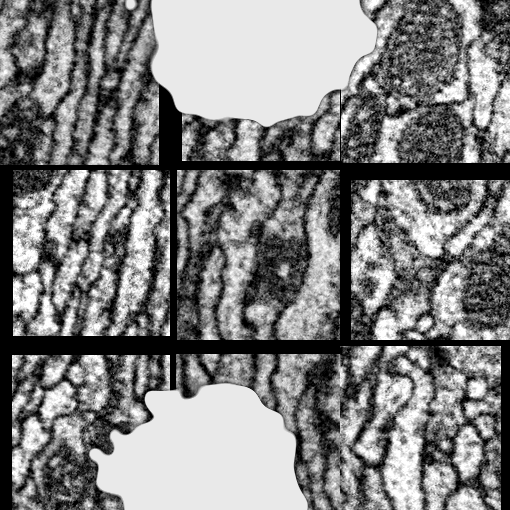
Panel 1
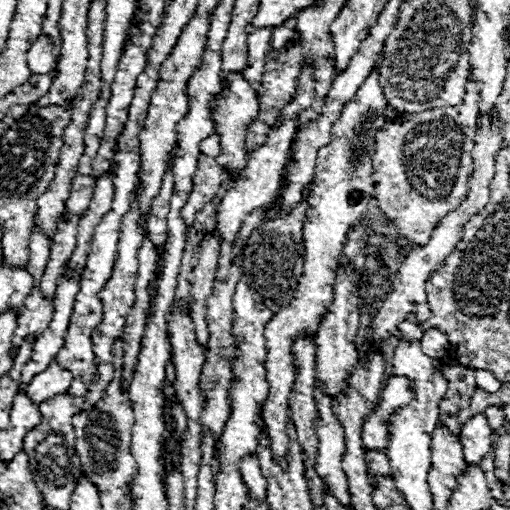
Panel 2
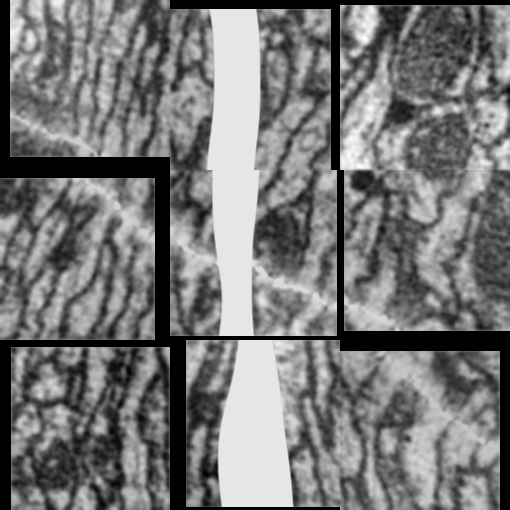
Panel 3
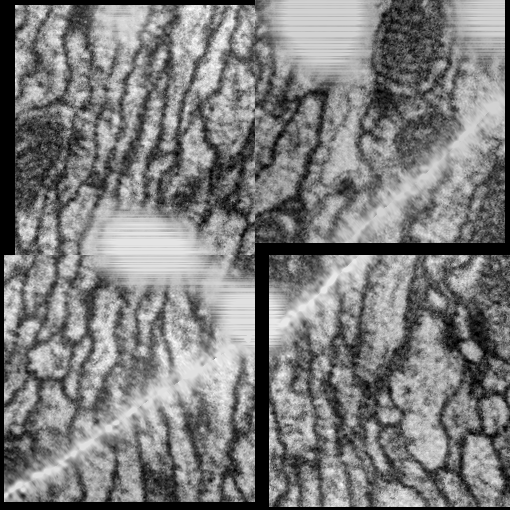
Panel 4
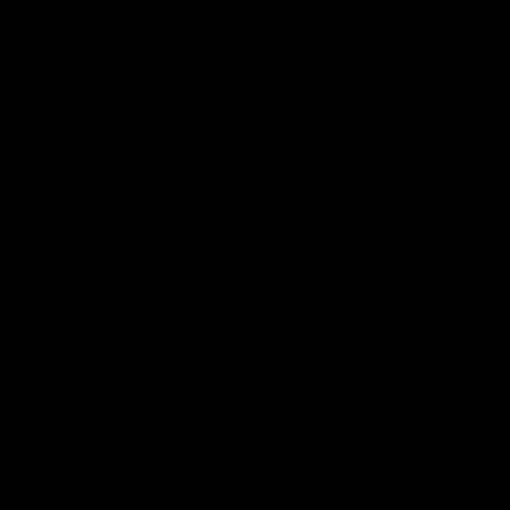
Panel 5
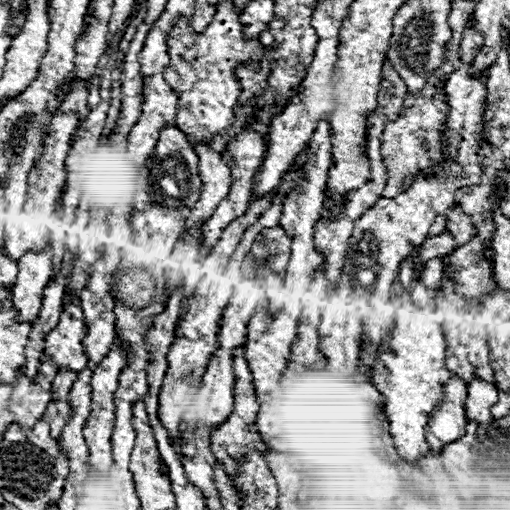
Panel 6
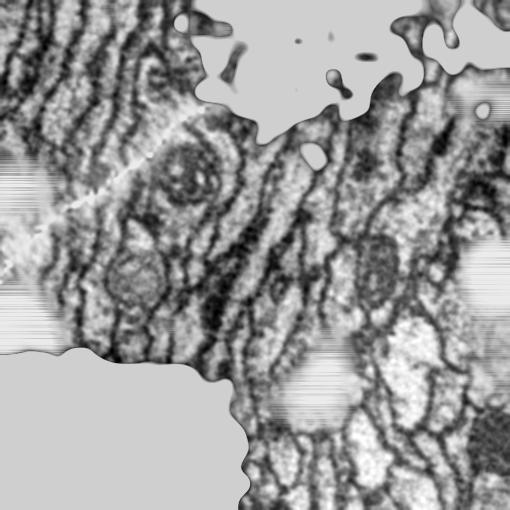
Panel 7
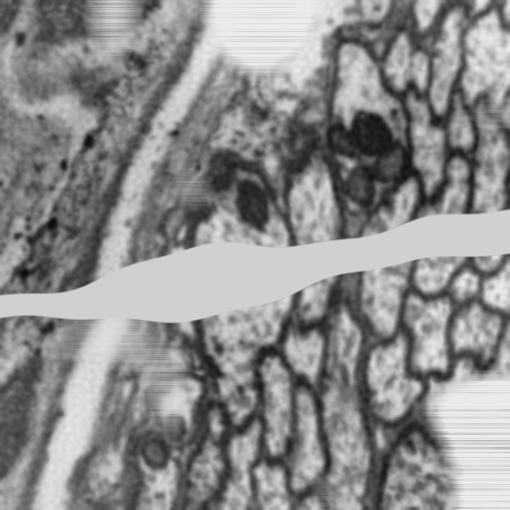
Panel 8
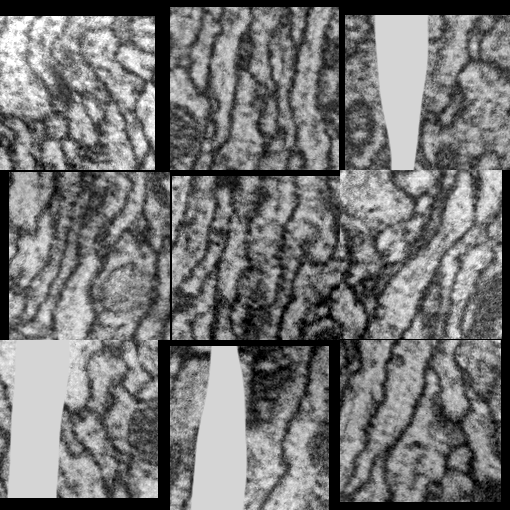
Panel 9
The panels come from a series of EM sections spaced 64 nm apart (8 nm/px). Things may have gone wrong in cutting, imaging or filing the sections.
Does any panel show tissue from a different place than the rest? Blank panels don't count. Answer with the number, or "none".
8

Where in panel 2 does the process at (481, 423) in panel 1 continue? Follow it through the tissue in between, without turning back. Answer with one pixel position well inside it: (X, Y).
(496, 417)

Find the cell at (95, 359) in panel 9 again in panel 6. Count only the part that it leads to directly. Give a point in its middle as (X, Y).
(447, 423)

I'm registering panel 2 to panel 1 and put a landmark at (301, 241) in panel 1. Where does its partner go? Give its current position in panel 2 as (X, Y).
(295, 241)

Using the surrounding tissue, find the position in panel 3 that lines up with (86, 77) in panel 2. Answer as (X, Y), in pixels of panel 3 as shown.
(72, 59)

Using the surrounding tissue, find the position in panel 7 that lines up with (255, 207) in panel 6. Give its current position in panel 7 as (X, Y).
(272, 203)

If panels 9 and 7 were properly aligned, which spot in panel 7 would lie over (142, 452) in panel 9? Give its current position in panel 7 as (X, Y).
(481, 460)

